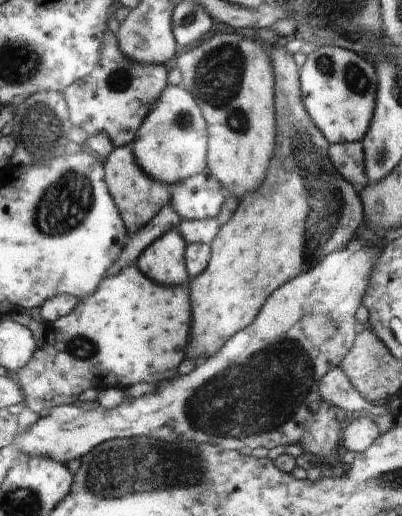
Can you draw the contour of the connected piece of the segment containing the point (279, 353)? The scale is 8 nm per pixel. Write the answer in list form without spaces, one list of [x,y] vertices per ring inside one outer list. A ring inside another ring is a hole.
[[[366,227],[359,231],[358,234],[353,237],[342,249],[334,250],[331,254],[328,254],[313,270],[309,270],[307,274],[301,274],[297,278],[293,278],[291,282],[283,284],[281,288],[277,288],[263,304],[263,308],[259,310],[259,316],[255,318],[255,322],[247,328],[243,328],[241,332],[237,332],[233,338],[227,339],[227,344],[209,360],[205,360],[203,364],[197,364],[197,368],[193,372],[189,372],[187,376],[177,376],[177,378],[171,378],[171,380],[165,380],[159,390],[155,394],[145,394],[143,398],[133,399],[133,402],[116,406],[111,410],[105,407],[92,407],[92,408],[79,408],[71,405],[61,405],[53,407],[49,414],[39,417],[39,420],[32,424],[27,429],[22,430],[17,434],[16,445],[21,453],[25,453],[30,457],[47,457],[67,465],[70,460],[77,460],[83,458],[91,449],[94,449],[98,444],[104,443],[111,439],[122,439],[131,437],[153,437],[159,440],[165,440],[165,442],[179,442],[179,440],[185,440],[185,442],[196,443],[211,443],[219,445],[221,448],[229,448],[231,451],[243,450],[243,448],[249,448],[249,450],[255,450],[259,446],[263,448],[275,448],[275,446],[285,446],[289,444],[300,444],[305,452],[305,456],[313,460],[314,462],[322,462],[323,458],[331,456],[331,454],[338,454],[341,451],[341,432],[343,427],[337,422],[336,412],[337,408],[331,406],[328,402],[325,402],[320,395],[320,382],[323,375],[329,372],[331,369],[340,366],[340,362],[343,357],[350,351],[353,346],[356,332],[355,332],[355,312],[357,308],[362,305],[362,298],[367,289],[369,288],[369,281],[372,275],[372,270],[378,261],[380,255],[380,248],[377,246],[379,242],[386,236],[377,236],[373,231],[370,231]],[[313,316],[323,316],[323,338],[319,336],[313,336],[315,340],[311,340],[311,336],[307,336],[305,332],[305,320],[311,320]]]

